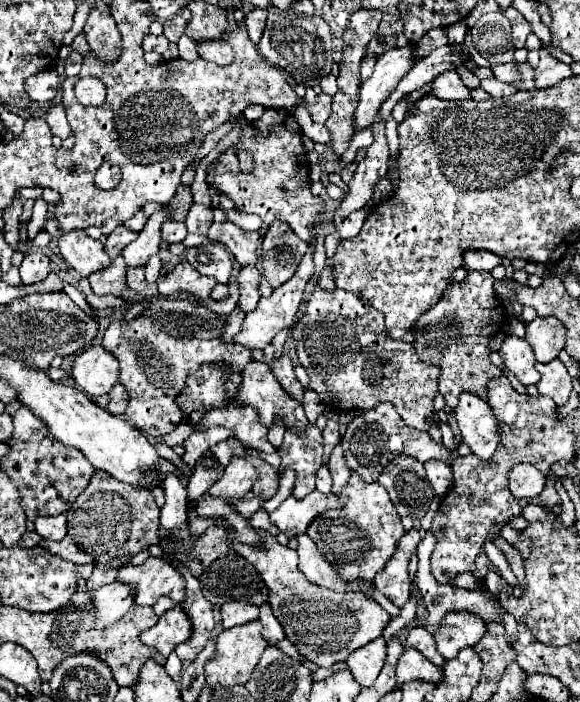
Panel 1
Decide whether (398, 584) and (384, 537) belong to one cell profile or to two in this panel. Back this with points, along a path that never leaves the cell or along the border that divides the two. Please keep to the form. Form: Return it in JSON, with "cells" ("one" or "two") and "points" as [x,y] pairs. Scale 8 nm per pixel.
{"cells":"two","points":[[372,582],[377,573],[383,569],[389,557],[395,553],[396,544],[406,531]]}

